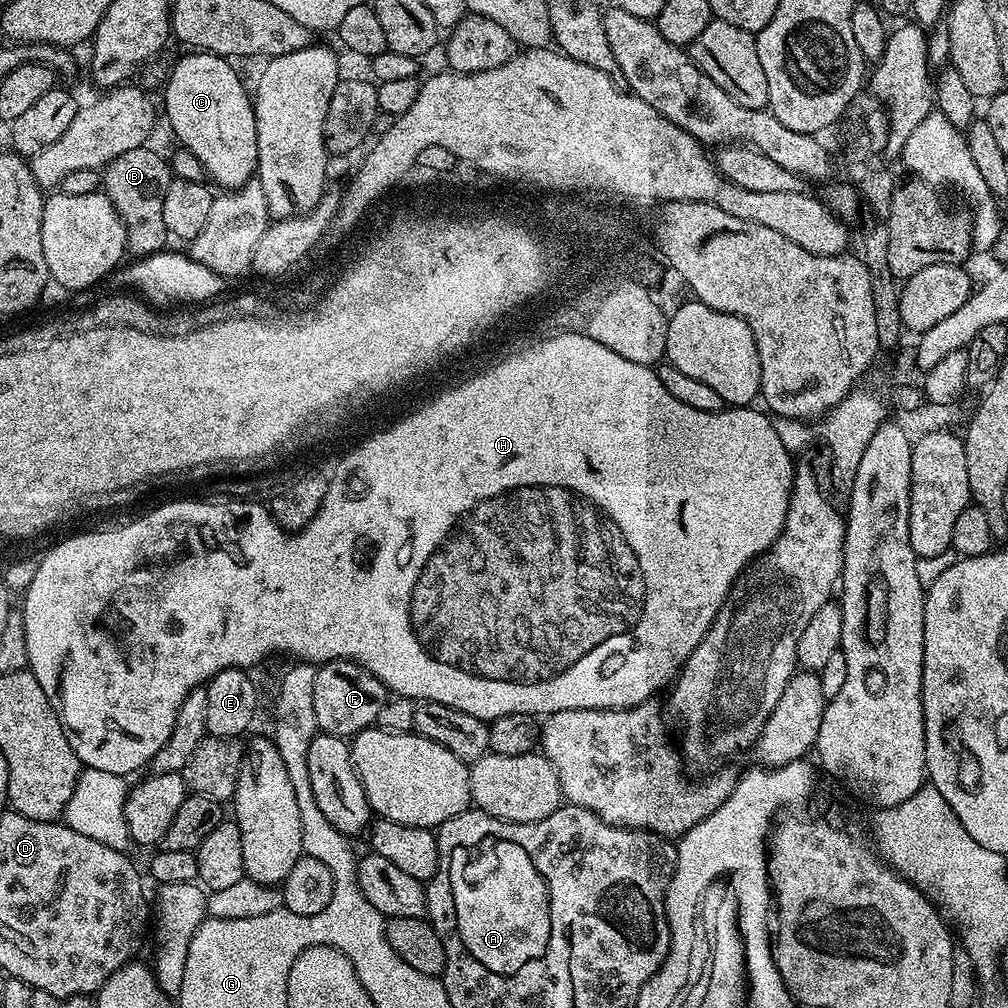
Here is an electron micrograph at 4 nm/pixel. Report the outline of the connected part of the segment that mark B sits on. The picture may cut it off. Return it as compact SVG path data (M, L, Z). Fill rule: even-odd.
M146 147L118 154L118 158L114 158L102 170L102 191L110 198L117 214L122 218L128 243L127 251L133 257L152 256L169 247L170 237L166 230L166 221L162 218L162 202L173 179L169 161Z

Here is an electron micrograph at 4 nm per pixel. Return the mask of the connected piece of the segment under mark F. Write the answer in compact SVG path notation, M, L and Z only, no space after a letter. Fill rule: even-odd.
M330 660L316 669L314 678L314 718L320 732L351 738L363 728L373 727L378 710L390 699L388 687L353 660Z

